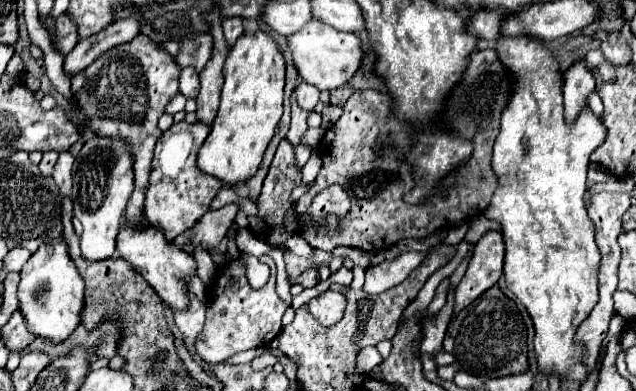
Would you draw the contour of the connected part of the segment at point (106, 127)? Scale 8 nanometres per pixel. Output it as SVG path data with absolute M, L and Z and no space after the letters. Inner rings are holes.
M138 34L128 44L118 44L96 58L86 70L72 76L72 92L78 102L78 110L86 116L86 126L98 134L118 134L134 146L136 156L136 188L126 208L126 220L138 228L144 222L144 194L148 186L148 174L152 164L152 152L156 140L162 136L158 118L164 114L166 104L178 94L180 66L172 56L146 34Z

